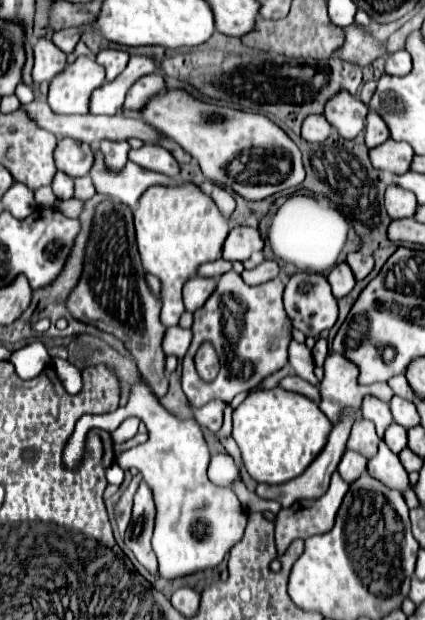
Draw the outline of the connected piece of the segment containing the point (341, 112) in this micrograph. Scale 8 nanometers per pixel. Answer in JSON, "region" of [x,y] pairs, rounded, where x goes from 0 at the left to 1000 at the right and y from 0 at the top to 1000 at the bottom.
{"region":[[[795,150],[786,163],[767,166],[767,192],[809,224],[833,224],[861,208],[861,185],[866,185],[866,173],[852,163],[833,160],[824,150]]]}

